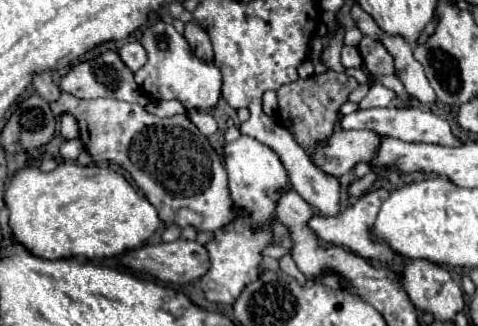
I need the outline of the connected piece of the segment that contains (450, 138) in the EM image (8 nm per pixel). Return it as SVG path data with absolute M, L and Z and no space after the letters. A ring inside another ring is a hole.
M415 106L411 108L371 108L371 110L357 110L349 116L341 116L339 126L345 130L371 130L381 136L393 136L405 142L427 142L427 144L439 144L439 146L459 146L461 140L451 132L451 126L447 120L439 118L433 112L423 112Z

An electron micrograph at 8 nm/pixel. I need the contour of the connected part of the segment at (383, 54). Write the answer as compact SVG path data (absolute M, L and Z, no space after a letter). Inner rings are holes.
M363 36L361 44L359 44L359 52L361 52L361 58L371 74L387 76L387 74L395 72L393 56L387 52L383 42L379 42L371 36Z

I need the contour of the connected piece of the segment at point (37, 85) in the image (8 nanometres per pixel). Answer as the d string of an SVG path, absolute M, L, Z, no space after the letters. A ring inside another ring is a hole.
M45 72L45 74L41 74L41 76L35 76L35 78L33 78L33 88L35 88L37 94L39 94L43 100L47 100L47 102L55 102L55 100L61 96L59 86L53 82L53 78L51 78L49 72Z

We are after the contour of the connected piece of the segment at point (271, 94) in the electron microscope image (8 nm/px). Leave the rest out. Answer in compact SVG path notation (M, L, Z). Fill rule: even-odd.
M267 91L262 98L262 109L268 116L273 116L277 110L277 96L275 91Z

